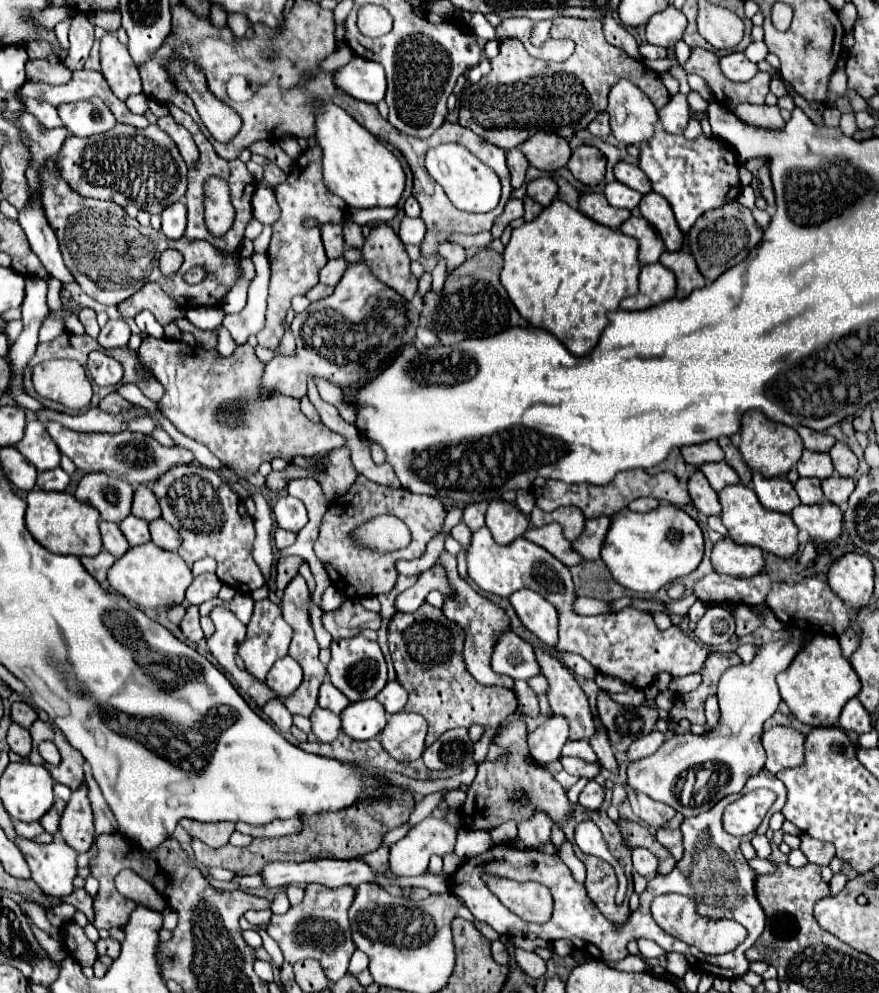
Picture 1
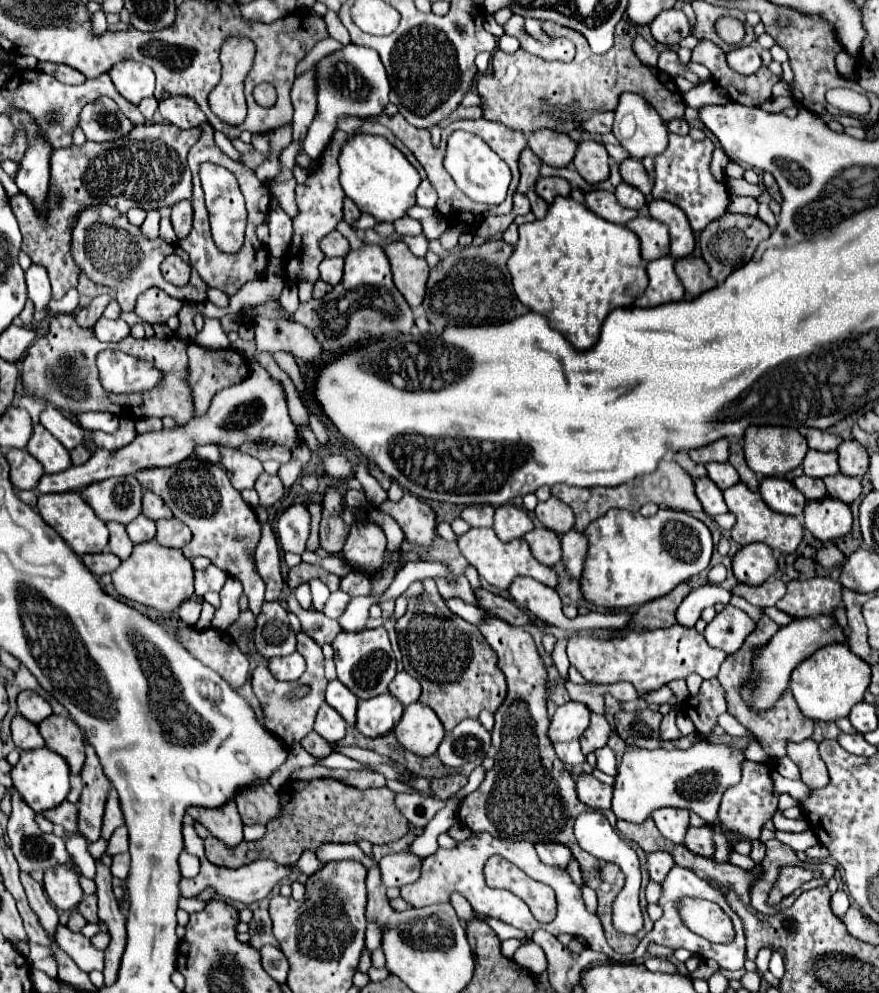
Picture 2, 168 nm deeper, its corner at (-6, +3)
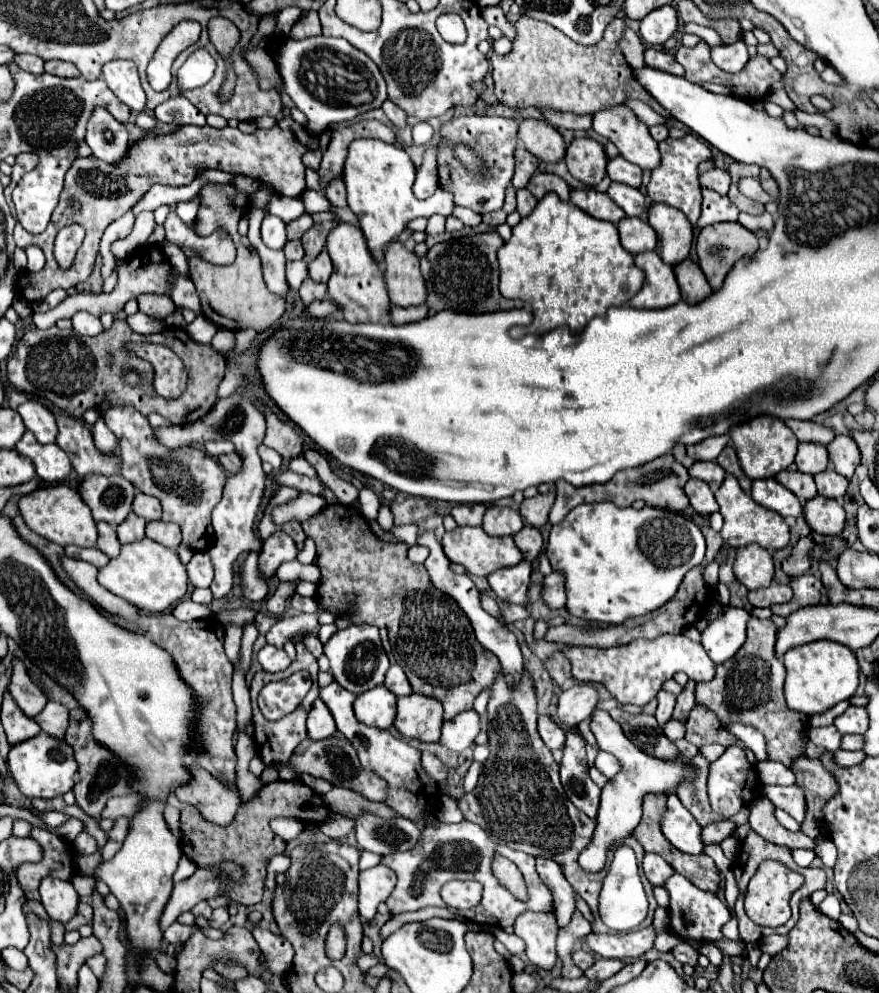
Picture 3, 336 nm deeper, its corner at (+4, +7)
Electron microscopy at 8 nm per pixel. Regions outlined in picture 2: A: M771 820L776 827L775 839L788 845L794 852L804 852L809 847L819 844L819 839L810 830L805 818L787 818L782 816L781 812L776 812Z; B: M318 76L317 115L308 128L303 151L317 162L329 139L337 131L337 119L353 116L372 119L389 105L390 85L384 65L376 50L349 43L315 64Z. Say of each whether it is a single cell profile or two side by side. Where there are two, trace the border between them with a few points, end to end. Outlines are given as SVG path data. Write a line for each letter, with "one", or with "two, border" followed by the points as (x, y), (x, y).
A: two, border (808, 828), (800, 831), (776, 830)
B: one

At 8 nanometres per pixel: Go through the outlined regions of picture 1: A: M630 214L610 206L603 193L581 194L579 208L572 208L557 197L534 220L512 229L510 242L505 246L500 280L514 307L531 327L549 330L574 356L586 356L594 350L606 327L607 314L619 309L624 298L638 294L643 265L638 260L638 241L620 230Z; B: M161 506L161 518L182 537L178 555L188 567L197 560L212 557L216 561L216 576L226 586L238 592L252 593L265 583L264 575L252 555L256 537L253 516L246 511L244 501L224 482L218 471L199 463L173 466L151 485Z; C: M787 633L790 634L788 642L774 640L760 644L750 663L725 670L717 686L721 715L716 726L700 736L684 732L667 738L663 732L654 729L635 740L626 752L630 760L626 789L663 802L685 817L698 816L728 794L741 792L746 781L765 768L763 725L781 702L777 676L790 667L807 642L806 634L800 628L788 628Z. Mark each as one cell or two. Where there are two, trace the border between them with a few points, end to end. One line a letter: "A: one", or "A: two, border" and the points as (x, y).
A: two, border (576, 209), (579, 209), (598, 223), (619, 229)
B: one
C: two, border (666, 738), (654, 753), (630, 761)

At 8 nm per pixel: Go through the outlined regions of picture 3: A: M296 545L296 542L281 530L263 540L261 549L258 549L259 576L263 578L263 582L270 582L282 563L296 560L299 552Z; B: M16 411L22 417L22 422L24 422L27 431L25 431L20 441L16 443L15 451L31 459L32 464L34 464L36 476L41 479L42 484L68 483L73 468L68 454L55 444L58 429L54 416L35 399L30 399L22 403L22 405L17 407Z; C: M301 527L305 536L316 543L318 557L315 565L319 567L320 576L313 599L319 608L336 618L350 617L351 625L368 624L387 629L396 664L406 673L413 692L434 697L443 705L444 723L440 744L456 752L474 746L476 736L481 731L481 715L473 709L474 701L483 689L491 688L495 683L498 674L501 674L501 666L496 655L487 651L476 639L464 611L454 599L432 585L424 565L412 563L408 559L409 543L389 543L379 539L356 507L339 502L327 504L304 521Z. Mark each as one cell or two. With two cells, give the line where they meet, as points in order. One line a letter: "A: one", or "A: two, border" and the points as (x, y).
A: one
B: two, border (27, 430), (39, 442), (54, 444)
C: two, border (472, 709), (467, 708), (444, 722)

